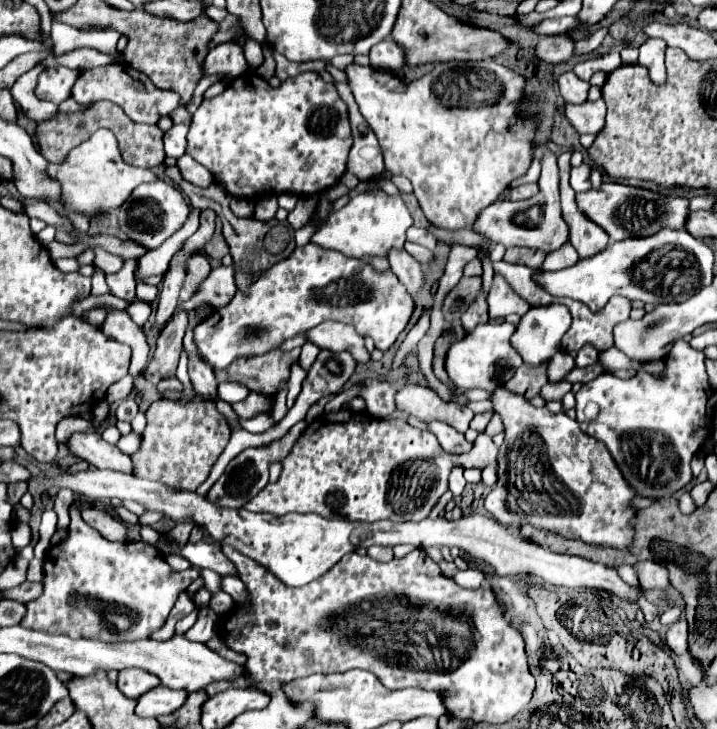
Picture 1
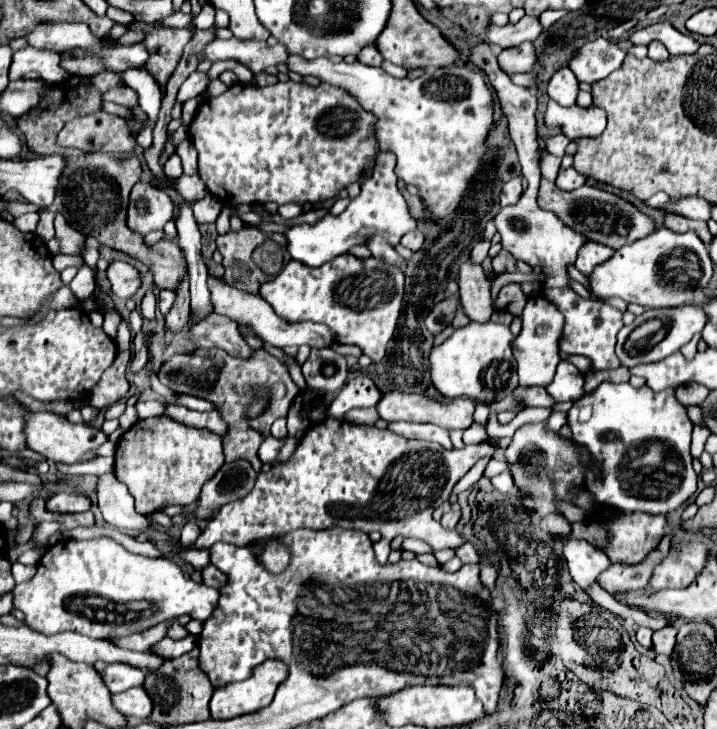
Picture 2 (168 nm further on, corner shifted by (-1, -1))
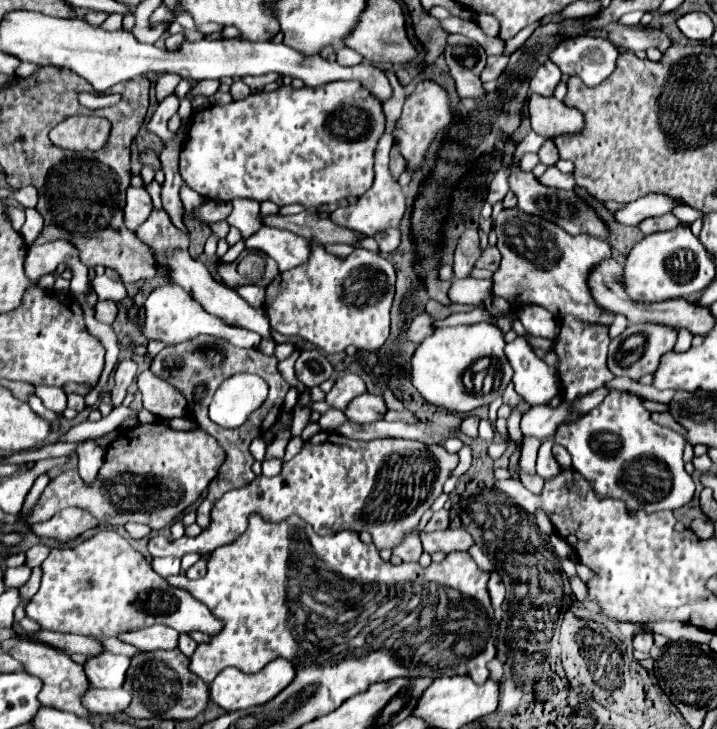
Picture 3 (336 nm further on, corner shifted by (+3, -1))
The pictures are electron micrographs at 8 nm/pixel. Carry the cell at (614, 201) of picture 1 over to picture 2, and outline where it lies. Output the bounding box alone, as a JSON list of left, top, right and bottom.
[538,180,656,250]

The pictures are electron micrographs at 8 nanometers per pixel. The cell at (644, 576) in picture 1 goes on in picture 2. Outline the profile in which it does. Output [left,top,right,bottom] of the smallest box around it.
[598,533,674,596]

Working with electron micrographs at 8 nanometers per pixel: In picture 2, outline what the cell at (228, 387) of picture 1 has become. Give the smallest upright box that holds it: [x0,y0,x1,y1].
[136,400,168,418]

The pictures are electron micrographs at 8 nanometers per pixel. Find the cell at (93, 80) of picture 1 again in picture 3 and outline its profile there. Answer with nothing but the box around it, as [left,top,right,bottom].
[78,92,120,110]

